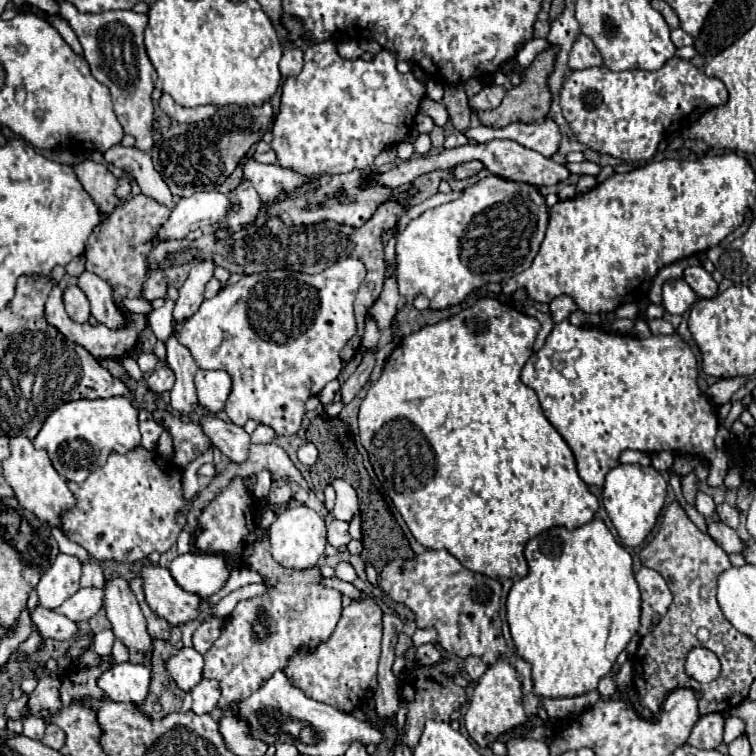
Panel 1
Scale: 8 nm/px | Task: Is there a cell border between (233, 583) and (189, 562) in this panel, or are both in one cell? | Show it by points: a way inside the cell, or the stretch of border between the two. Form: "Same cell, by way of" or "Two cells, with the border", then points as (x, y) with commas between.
Two cells, with the border (205, 598), (208, 598), (209, 596), (212, 596), (217, 592), (220, 592), (220, 590), (227, 583), (227, 580), (231, 574), (231, 568)

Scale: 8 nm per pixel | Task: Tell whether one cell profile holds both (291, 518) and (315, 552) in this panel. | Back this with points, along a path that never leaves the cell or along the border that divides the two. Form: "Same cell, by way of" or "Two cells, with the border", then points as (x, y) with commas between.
Same cell, by way of (313, 553)

